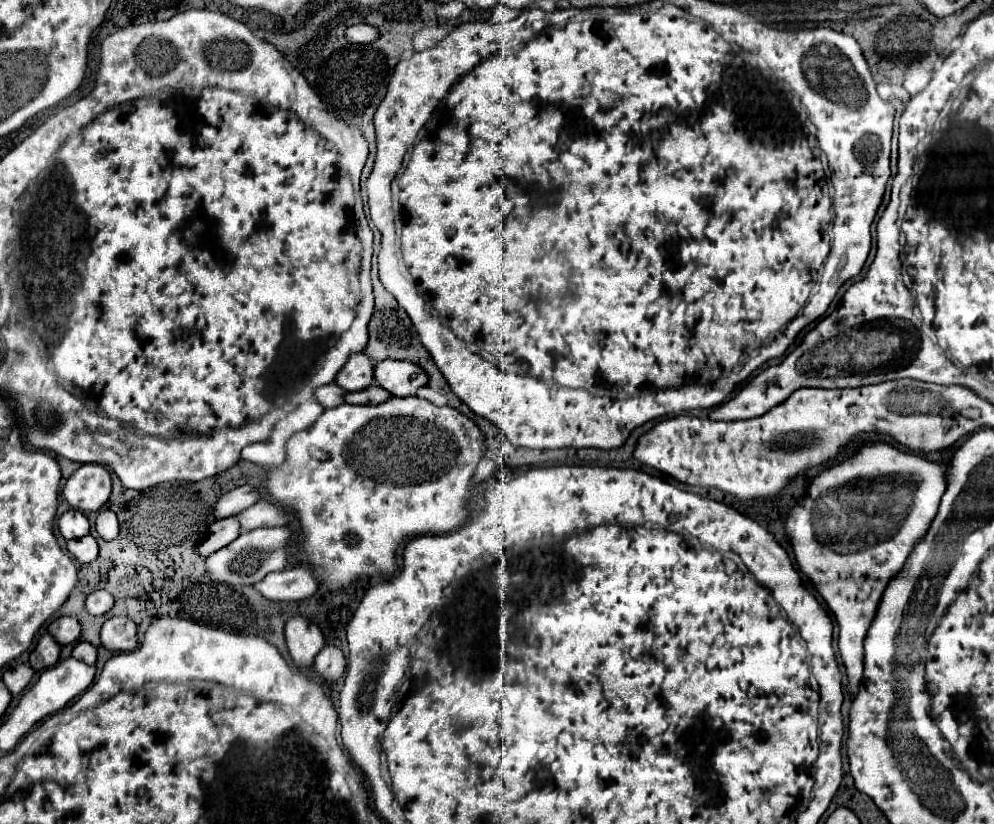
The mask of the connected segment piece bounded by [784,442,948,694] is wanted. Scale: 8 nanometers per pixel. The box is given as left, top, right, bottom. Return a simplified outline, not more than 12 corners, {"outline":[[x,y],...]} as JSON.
{"outline":[[868,442],[784,528],[834,612],[848,686],[948,464]]}

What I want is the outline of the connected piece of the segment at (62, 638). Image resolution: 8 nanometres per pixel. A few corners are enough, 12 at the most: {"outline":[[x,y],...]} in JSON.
{"outline":[[60,616],[48,626],[56,642],[74,644],[82,626],[76,616]]}

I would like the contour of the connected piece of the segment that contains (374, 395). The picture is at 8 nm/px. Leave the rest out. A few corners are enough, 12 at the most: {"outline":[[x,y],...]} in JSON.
{"outline":[[372,384],[360,392],[348,392],[348,404],[382,404],[392,394]]}

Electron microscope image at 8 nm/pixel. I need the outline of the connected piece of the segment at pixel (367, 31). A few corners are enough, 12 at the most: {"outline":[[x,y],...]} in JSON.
{"outline":[[356,24],[346,30],[352,44],[370,44],[380,36],[370,24]]}

